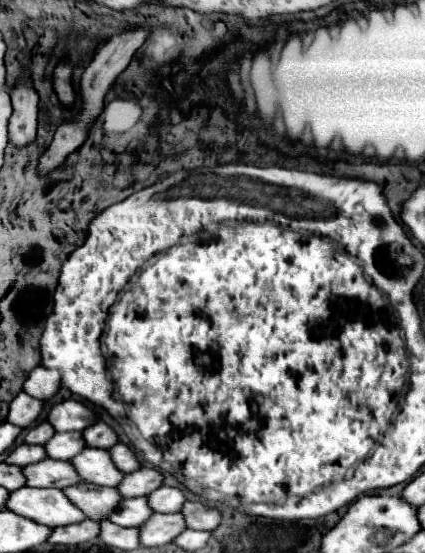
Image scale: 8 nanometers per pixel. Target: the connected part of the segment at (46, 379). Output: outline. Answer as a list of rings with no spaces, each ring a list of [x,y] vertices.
[[[37,366],[23,384],[23,390],[39,400],[53,398],[59,392],[59,388],[61,388],[61,374],[57,370],[49,370],[43,366]]]

